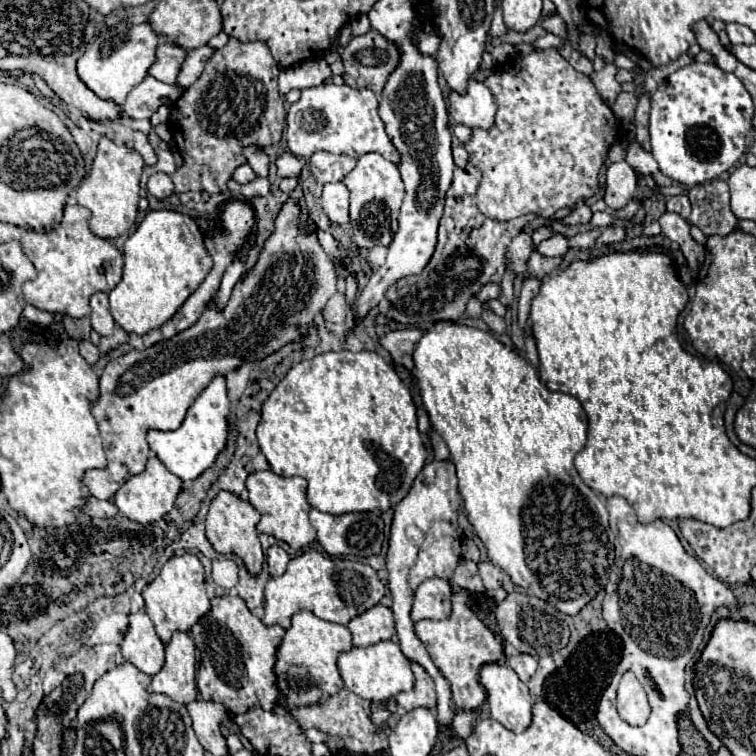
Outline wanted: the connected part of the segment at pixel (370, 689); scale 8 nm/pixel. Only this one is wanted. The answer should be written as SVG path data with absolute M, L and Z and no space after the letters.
M393 640L343 652L339 656L337 666L339 666L341 678L345 682L345 688L349 688L357 696L371 700L371 702L389 700L389 698L397 696L399 692L409 692L409 690L413 690L413 684L415 684L415 678L411 672L411 662L401 652L401 646Z

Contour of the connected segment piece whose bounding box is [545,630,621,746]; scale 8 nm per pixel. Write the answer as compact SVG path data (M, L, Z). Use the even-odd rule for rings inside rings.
M603 630L589 634L581 644L571 652L565 666L555 670L545 682L545 700L555 706L567 720L571 720L581 732L597 738L603 746L607 744L607 734L597 722L597 702L609 686L609 678L615 672L615 666L621 660L621 638L613 630Z

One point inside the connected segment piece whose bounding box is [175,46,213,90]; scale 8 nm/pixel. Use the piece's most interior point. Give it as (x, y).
(196, 59)

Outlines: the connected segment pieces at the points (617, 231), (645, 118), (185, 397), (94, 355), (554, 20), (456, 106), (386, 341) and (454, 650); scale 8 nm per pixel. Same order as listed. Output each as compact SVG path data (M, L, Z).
M607 226L603 228L601 236L599 236L599 242L601 244L611 244L611 242L623 242L627 238L627 232L623 226Z
M639 94L639 104L637 104L637 112L635 112L635 136L637 136L637 142L641 144L643 150L651 150L651 144L649 144L649 96L647 94Z
M287 200L275 220L275 232L269 236L257 266L247 274L247 278L233 288L231 300L225 306L223 312L213 310L213 304L207 306L207 310L201 314L195 326L187 328L185 332L177 334L171 340L183 340L183 342L157 342L151 348L145 350L131 350L129 354L111 360L99 378L101 396L99 402L91 408L107 454L107 468L103 470L89 470L83 476L85 488L91 496L99 500L109 500L113 494L135 474L141 474L145 470L145 462L149 460L149 444L145 440L147 430L177 430L185 418L185 412L197 398L197 394L211 382L217 374L227 374L239 364L247 360L261 360L273 352L277 352L287 342L299 340L301 334L297 328L313 326L315 314L323 310L327 300L337 292L337 274L333 268L333 262L323 252L323 248L317 242L315 234L301 234L299 230L299 206L295 200Z
M89 340L79 342L79 352L81 352L81 356L83 356L91 366L97 364L97 360L99 360L99 350L97 350L97 346L93 346Z
M557 14L551 16L551 18L547 18L547 20L541 20L541 26L543 26L547 32L557 34L557 36L561 36L561 38L565 38L565 34L567 34L567 26L565 26L563 18L557 16Z
M469 80L465 94L449 90L449 116L469 128L491 128L497 106L491 92L477 80Z
M417 328L395 330L395 332L387 332L385 336L381 336L379 344L389 352L395 366L403 366L407 370L413 370L411 352L421 336L423 336L423 332Z
M459 590L457 594L453 594L453 614L447 620L419 620L415 622L415 632L425 644L435 666L449 680L455 706L461 710L479 708L485 700L485 688L479 682L479 670L483 664L497 662L503 656L503 646L467 606L467 590Z

